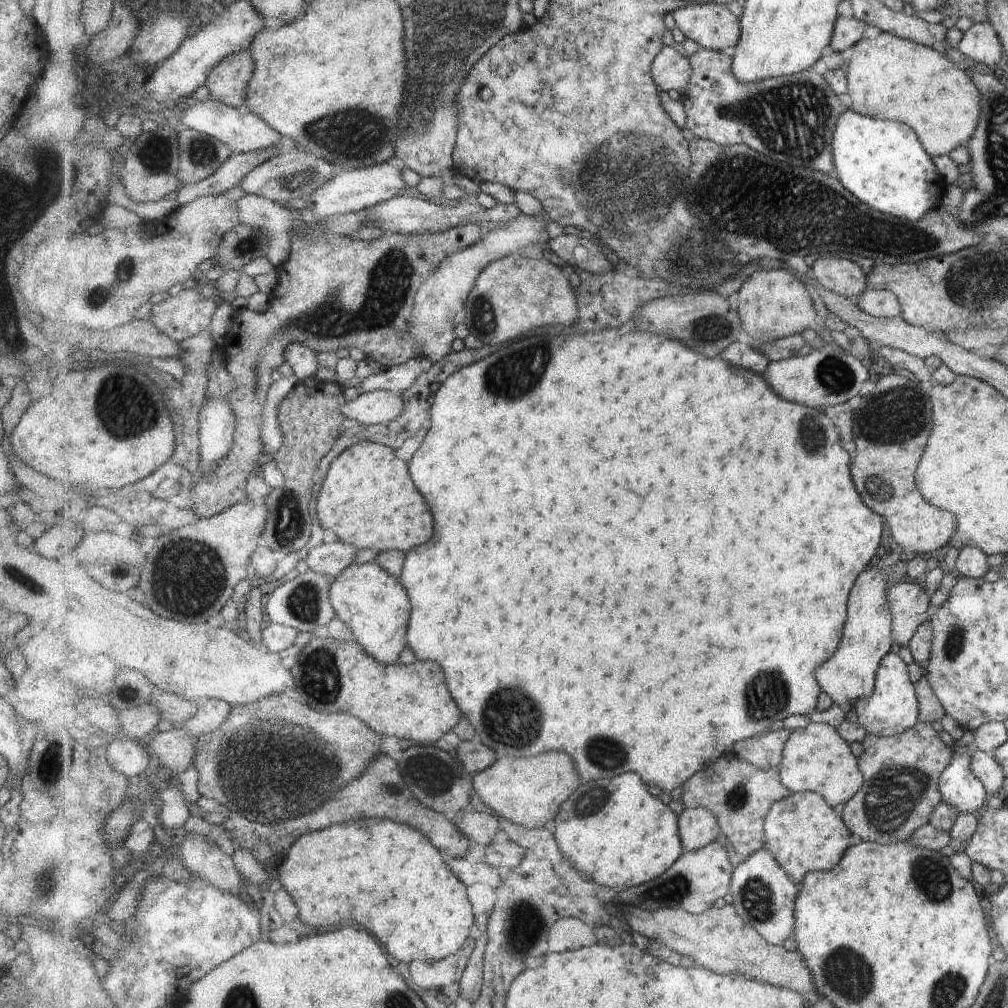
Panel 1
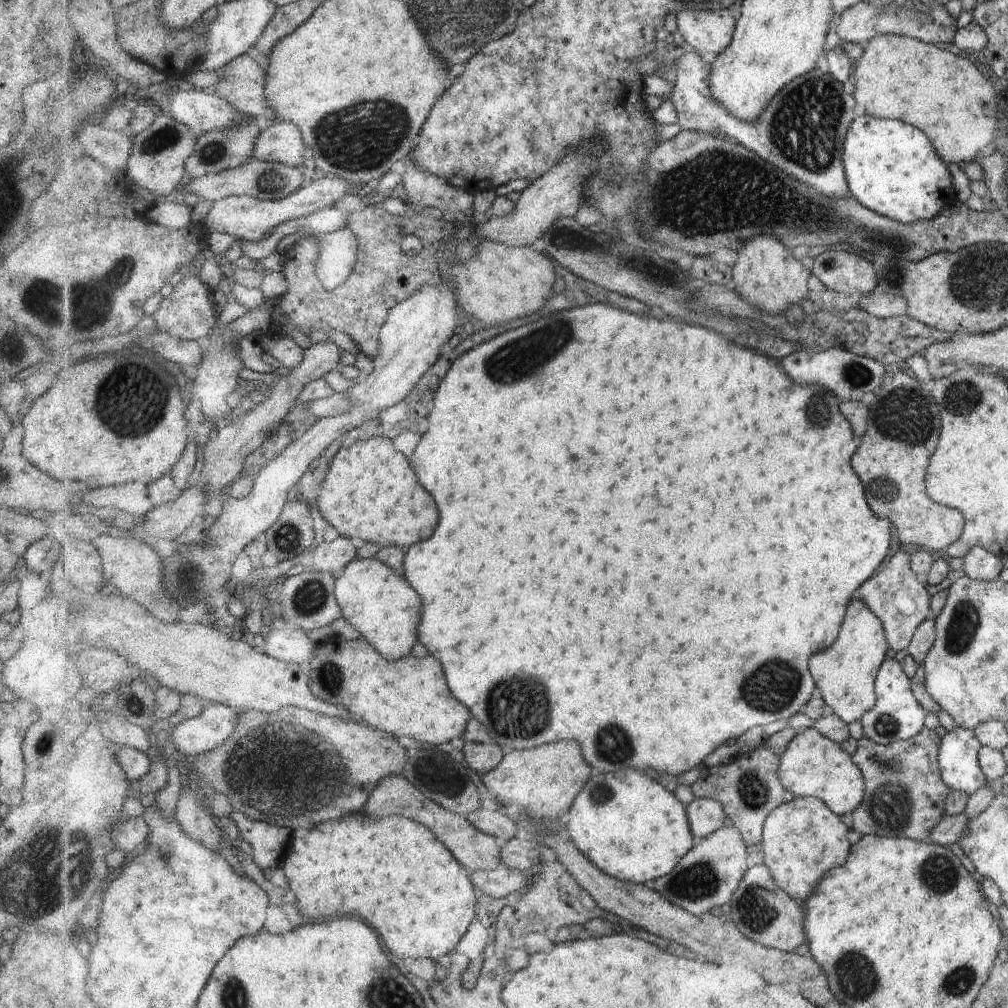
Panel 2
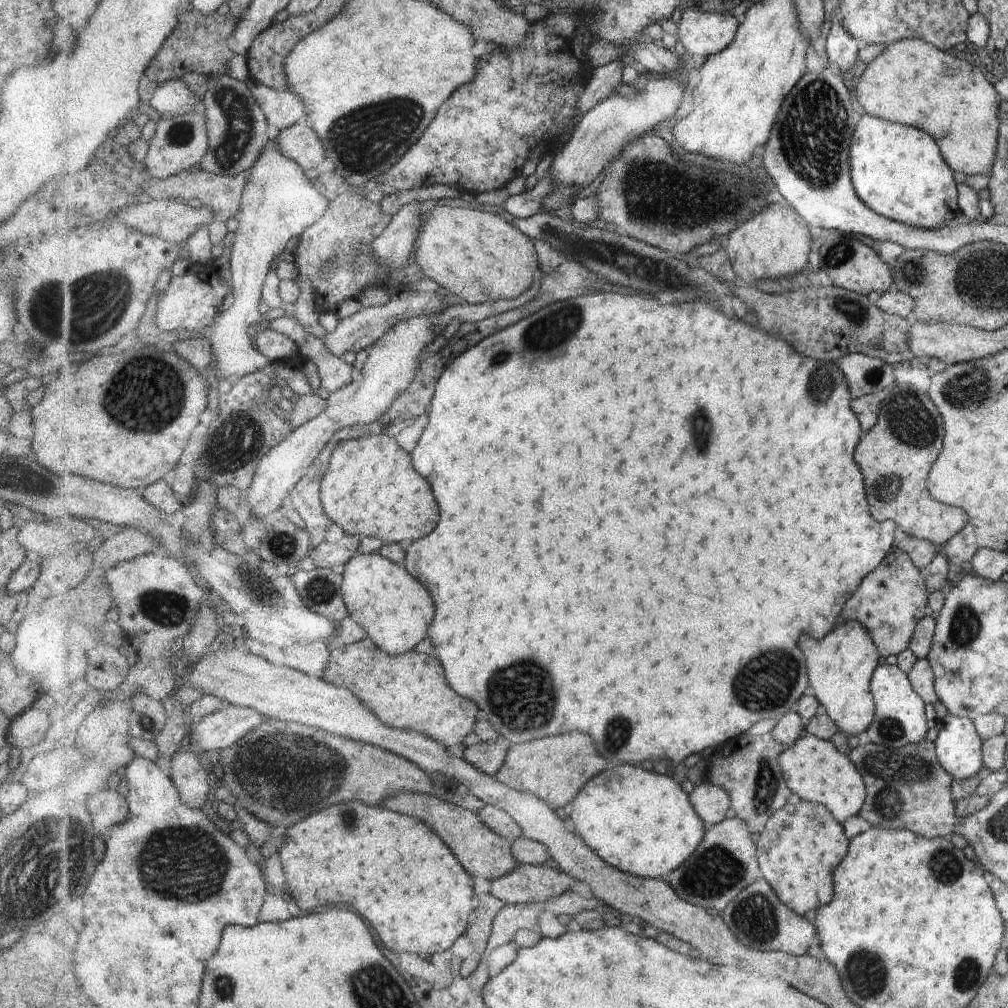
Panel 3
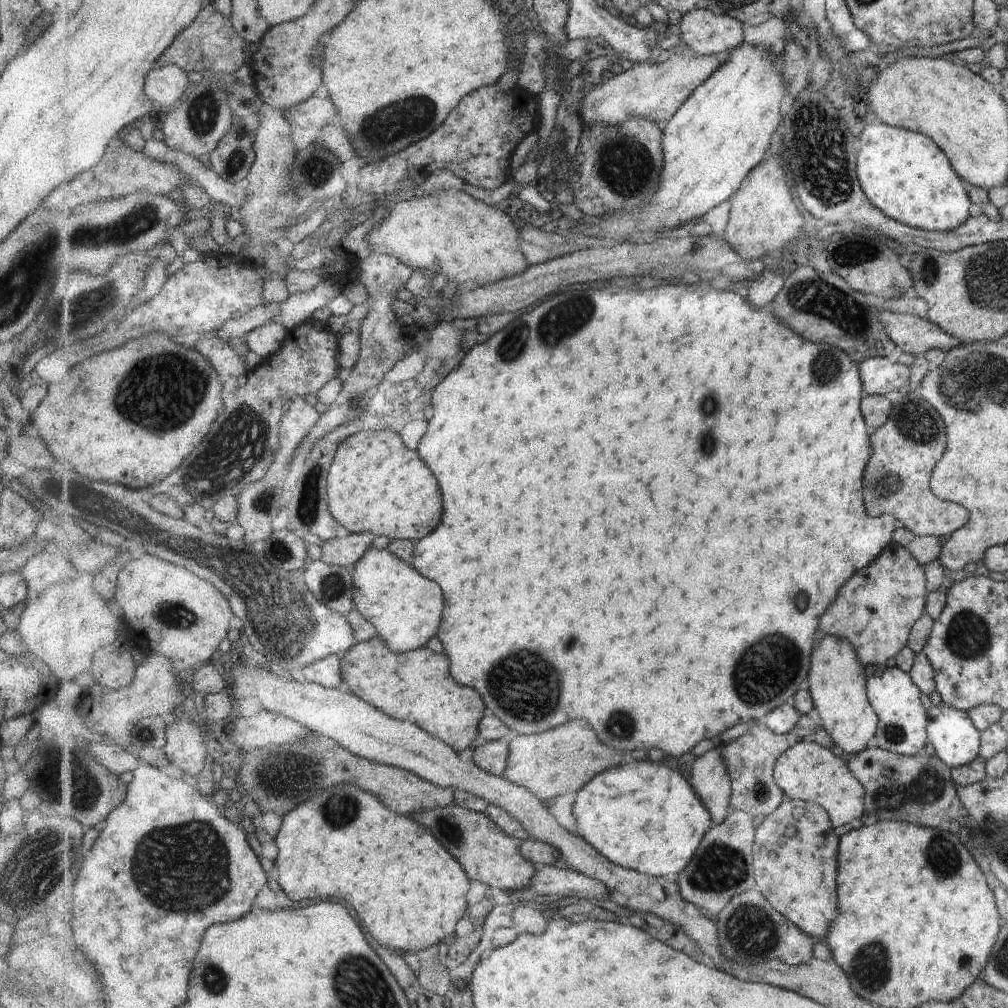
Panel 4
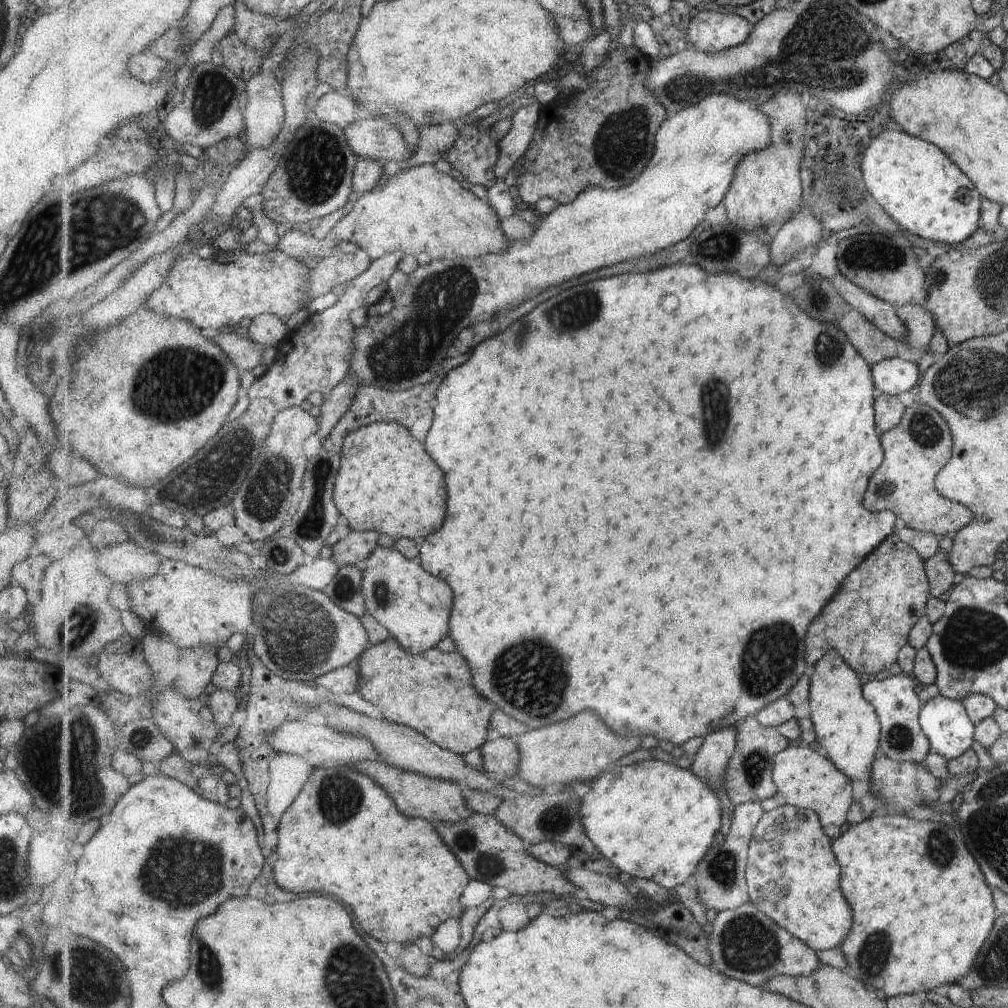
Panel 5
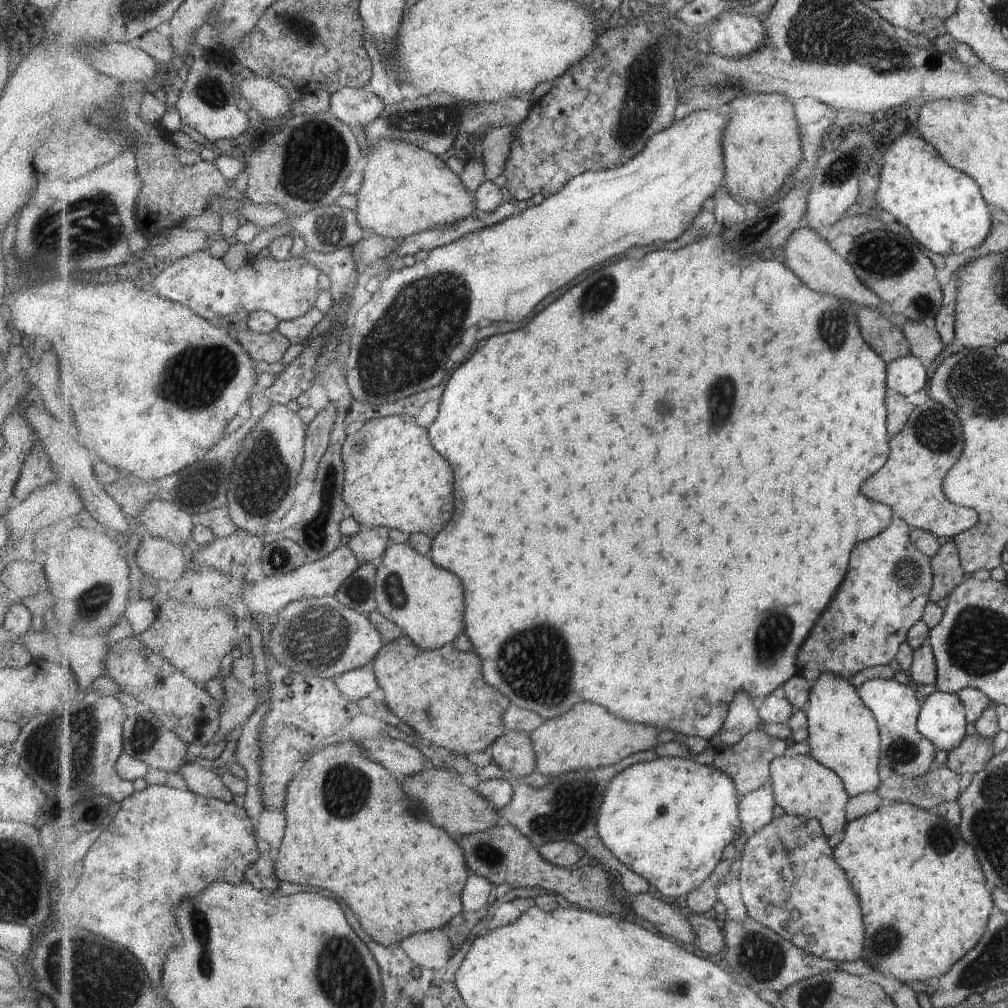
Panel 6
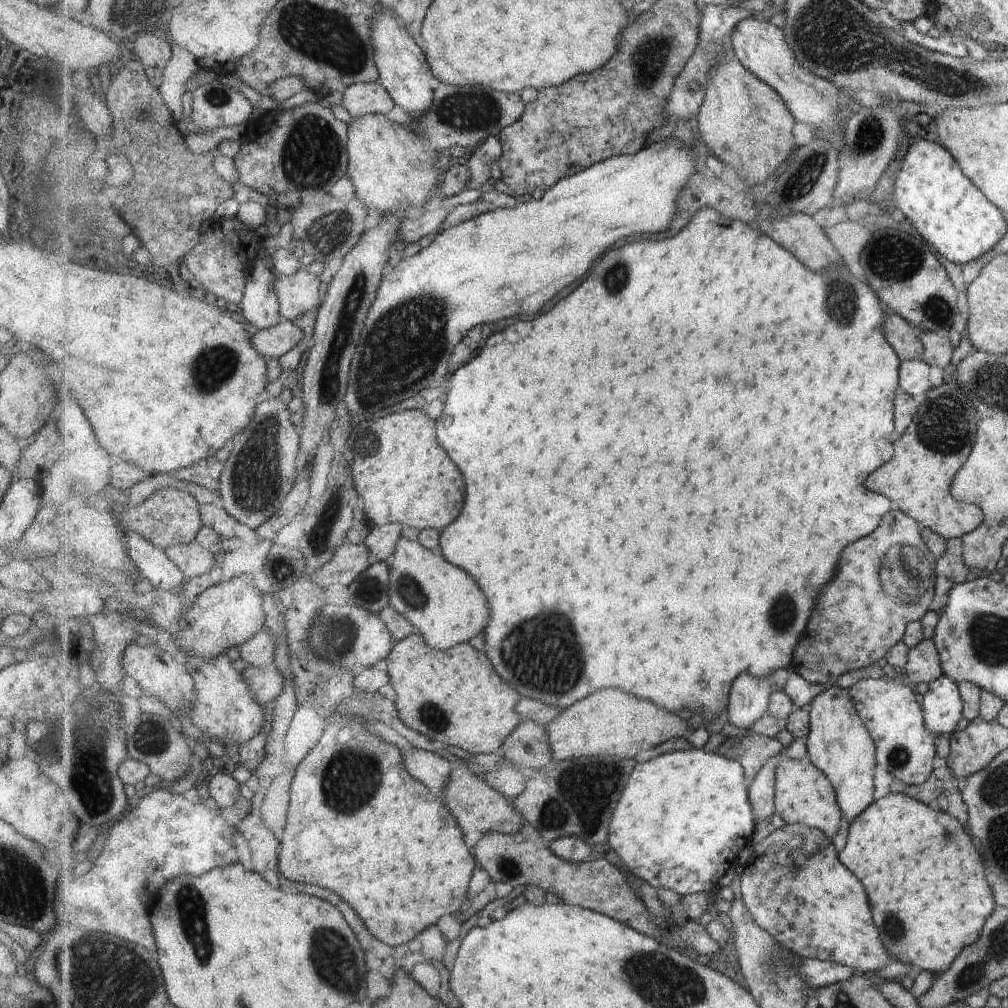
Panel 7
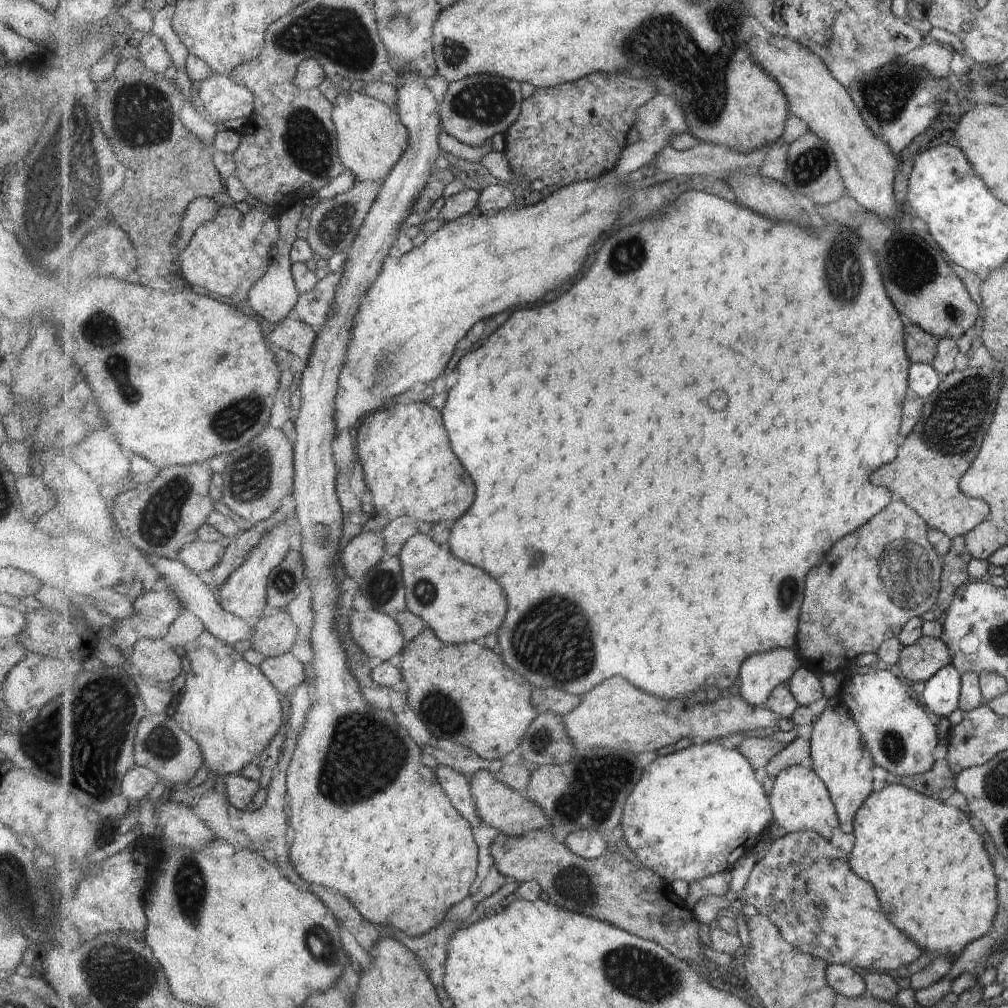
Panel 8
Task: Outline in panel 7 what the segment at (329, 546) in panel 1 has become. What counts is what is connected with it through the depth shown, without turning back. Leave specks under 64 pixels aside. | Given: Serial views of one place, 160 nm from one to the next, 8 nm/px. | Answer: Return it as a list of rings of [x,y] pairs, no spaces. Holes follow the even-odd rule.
[[[391,523],[383,526],[371,526],[371,530],[363,542],[370,551],[371,560],[389,562],[398,545],[398,540],[402,537],[401,525]]]

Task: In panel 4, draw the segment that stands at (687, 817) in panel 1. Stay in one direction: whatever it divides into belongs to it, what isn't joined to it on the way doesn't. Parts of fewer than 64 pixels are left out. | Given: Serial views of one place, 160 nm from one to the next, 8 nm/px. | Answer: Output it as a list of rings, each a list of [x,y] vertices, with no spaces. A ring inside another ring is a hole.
[[[721,746],[696,758],[691,767],[690,783],[709,810],[713,824],[721,824],[730,814],[727,808],[732,797],[732,778],[722,757]]]

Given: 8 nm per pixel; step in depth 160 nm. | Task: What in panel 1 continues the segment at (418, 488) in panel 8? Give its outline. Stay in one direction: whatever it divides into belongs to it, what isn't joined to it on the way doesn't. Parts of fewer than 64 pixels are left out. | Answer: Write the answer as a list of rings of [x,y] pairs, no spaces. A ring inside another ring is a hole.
[[[373,441],[354,444],[335,459],[323,482],[316,504],[316,516],[320,525],[324,529],[329,528],[343,542],[359,550],[371,549],[382,553],[397,548],[397,551],[405,553],[411,548],[427,544],[435,534],[433,514],[425,498],[413,484],[413,478],[409,474],[409,463],[400,459],[391,447]]]

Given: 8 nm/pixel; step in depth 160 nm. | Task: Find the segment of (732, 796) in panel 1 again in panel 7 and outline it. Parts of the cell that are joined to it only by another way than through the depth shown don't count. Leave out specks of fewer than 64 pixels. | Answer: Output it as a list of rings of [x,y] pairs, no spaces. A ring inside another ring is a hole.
[[[751,731],[748,736],[735,735],[735,738],[725,740],[719,748],[719,754],[739,761],[743,765],[747,780],[753,781],[763,766],[777,757],[781,750],[783,744],[776,737]]]

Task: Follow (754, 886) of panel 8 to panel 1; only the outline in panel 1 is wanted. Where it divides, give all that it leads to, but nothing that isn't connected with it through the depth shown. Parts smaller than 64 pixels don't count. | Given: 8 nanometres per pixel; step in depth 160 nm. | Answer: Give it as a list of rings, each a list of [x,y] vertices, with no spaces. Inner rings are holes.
[[[815,791],[793,793],[776,802],[767,815],[765,830],[766,848],[774,854],[787,874],[791,874],[791,878],[799,884],[807,873],[819,868],[834,869],[851,846],[851,833],[842,815],[837,814],[826,798]]]

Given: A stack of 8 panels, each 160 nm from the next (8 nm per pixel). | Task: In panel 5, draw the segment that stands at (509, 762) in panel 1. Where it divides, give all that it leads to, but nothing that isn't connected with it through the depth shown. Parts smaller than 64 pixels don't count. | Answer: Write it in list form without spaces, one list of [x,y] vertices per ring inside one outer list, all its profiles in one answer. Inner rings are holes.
[[[583,712],[567,722],[531,729],[513,738],[521,755],[517,776],[540,789],[549,784],[557,784],[561,788],[562,784],[597,778],[615,768],[615,764],[623,758],[619,754],[635,752],[641,746],[639,740],[627,740],[613,734],[595,712]]]

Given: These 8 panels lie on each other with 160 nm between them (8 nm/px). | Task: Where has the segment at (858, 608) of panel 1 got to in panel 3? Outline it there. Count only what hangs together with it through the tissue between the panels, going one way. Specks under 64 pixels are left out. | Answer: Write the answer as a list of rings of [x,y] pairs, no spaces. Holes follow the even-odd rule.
[[[851,619],[843,620],[824,639],[814,639],[807,635],[807,638],[803,638],[803,646],[801,647],[806,654],[810,685],[814,689],[815,696],[822,704],[822,710],[827,712],[838,724],[843,733],[847,733],[848,736],[857,736],[874,720],[874,702],[870,693],[870,680],[873,669],[878,666],[879,654],[866,628],[860,622]]]

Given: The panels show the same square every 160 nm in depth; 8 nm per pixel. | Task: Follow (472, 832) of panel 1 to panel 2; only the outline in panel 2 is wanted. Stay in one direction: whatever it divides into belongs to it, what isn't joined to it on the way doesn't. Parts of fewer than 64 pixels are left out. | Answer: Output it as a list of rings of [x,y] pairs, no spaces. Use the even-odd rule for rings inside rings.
[[[490,806],[481,808],[465,817],[475,828],[494,836],[502,843],[515,838],[519,832],[519,827],[510,817],[510,813],[494,810]]]

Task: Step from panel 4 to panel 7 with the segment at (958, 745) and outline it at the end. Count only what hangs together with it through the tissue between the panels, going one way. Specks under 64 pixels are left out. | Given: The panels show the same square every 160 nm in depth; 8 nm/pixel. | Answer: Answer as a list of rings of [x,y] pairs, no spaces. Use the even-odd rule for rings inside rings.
[[[945,676],[932,680],[927,691],[918,699],[927,732],[937,739],[940,734],[957,730],[955,724],[962,716],[962,700],[958,686],[952,680]]]

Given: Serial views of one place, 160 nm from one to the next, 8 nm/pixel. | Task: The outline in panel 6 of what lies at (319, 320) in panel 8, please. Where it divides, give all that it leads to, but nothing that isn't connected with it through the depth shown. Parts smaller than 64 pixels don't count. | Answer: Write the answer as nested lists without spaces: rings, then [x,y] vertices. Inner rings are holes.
[[[207,250],[155,267],[148,288],[154,295],[189,307],[195,314],[211,322],[232,322],[239,306],[249,314],[269,311],[280,321],[290,321],[305,316],[316,306],[322,293],[319,286],[321,273],[305,257],[278,261],[270,254],[264,259],[255,259],[250,255],[246,265],[232,272],[221,258]]]

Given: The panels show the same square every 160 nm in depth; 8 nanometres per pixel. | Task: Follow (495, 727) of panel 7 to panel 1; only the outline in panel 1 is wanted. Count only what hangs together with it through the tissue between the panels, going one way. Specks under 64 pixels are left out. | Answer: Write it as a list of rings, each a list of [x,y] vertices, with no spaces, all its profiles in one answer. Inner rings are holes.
[[[314,637],[307,644],[307,648],[301,652],[297,664],[289,670],[293,670],[292,673],[295,674],[295,682],[297,682],[295,692],[301,696],[299,700],[305,702],[307,706],[325,714],[351,712],[383,738],[396,736],[404,744],[431,745],[437,742],[445,732],[454,730],[463,718],[462,710],[451,696],[450,688],[447,688],[443,668],[437,662],[415,662],[411,666],[386,665],[371,656],[355,639],[338,641]]]

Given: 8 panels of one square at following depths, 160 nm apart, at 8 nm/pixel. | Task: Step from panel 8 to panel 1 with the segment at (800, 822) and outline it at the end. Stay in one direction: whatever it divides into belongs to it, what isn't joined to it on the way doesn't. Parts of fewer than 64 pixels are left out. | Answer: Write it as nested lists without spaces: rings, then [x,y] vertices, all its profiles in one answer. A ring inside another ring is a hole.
[[[809,723],[791,731],[779,769],[784,785],[793,793],[815,791],[822,794],[832,807],[849,802],[863,782],[850,743],[828,723]]]

